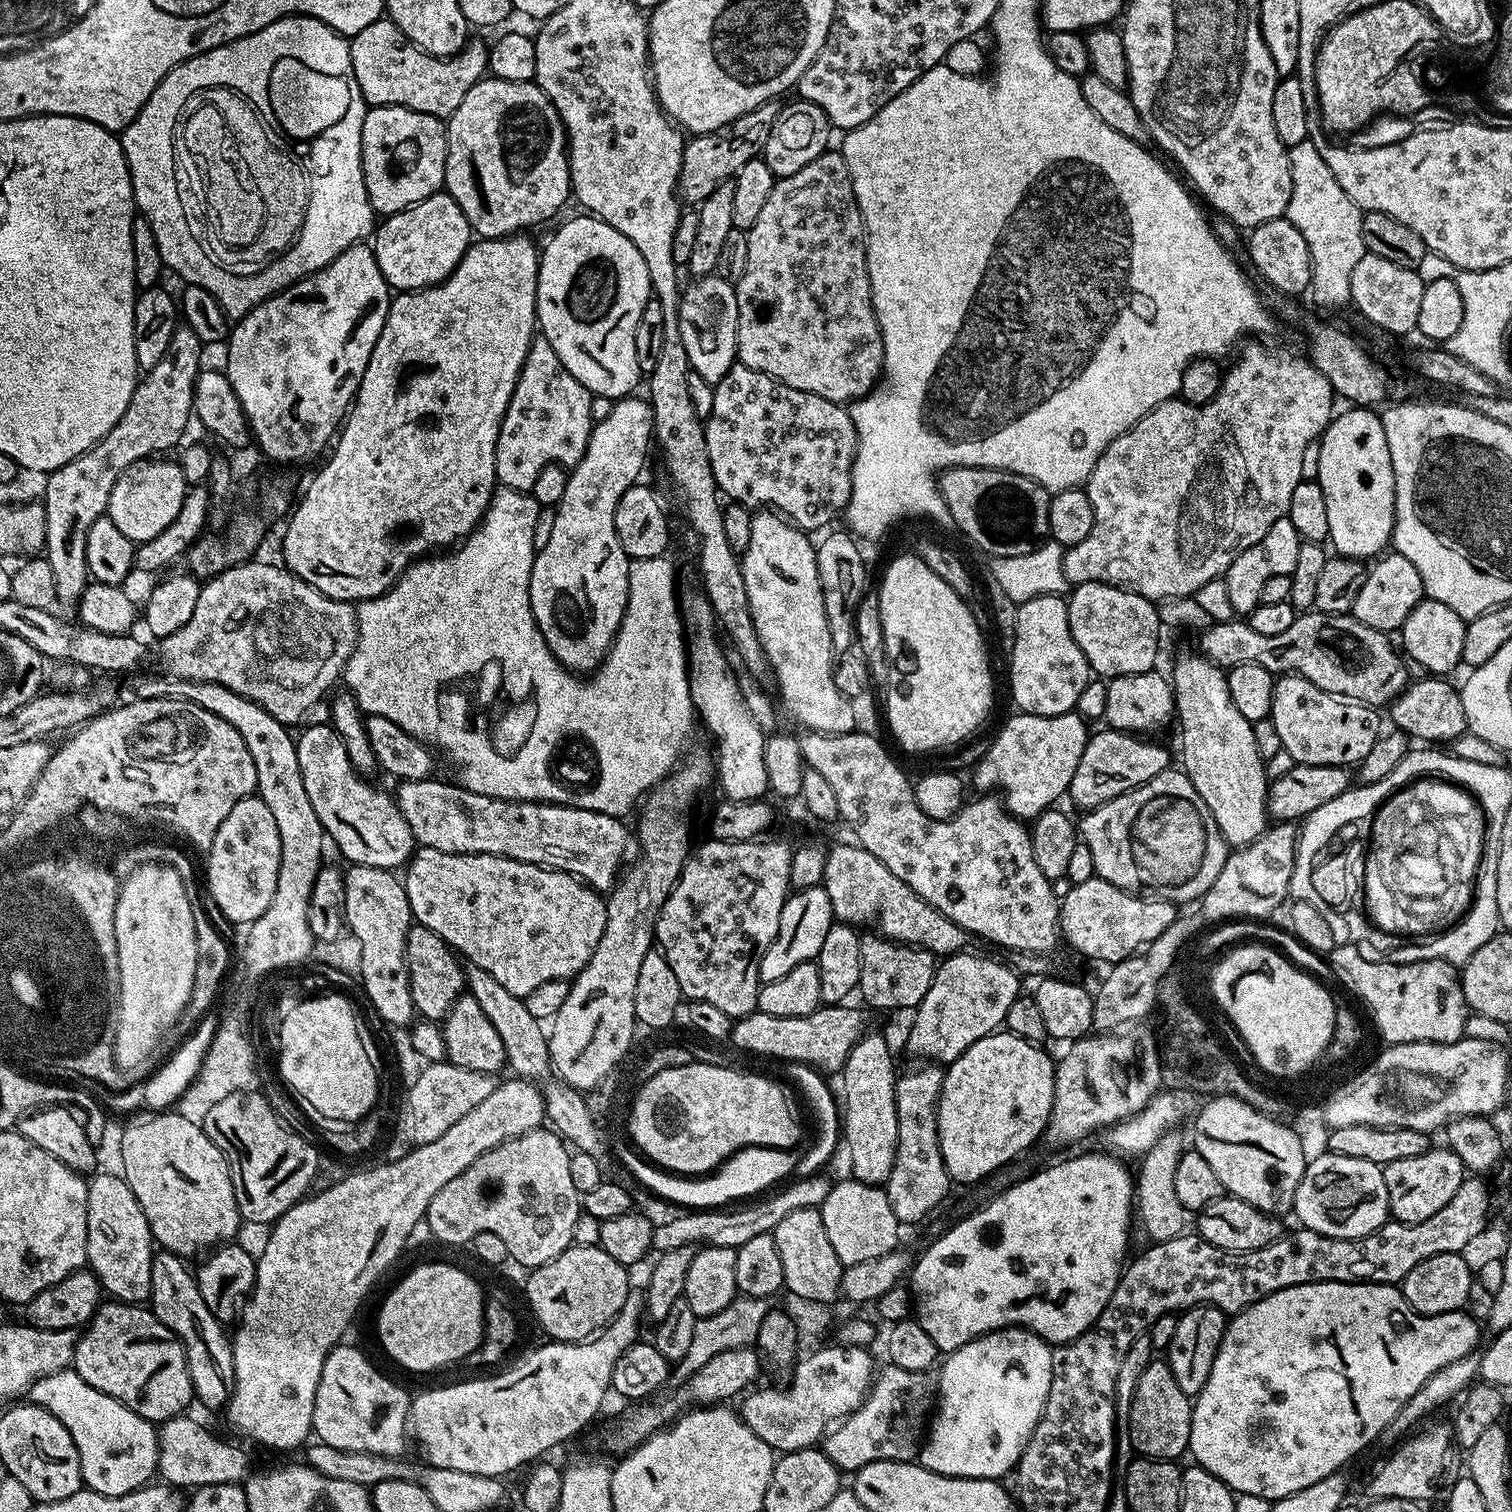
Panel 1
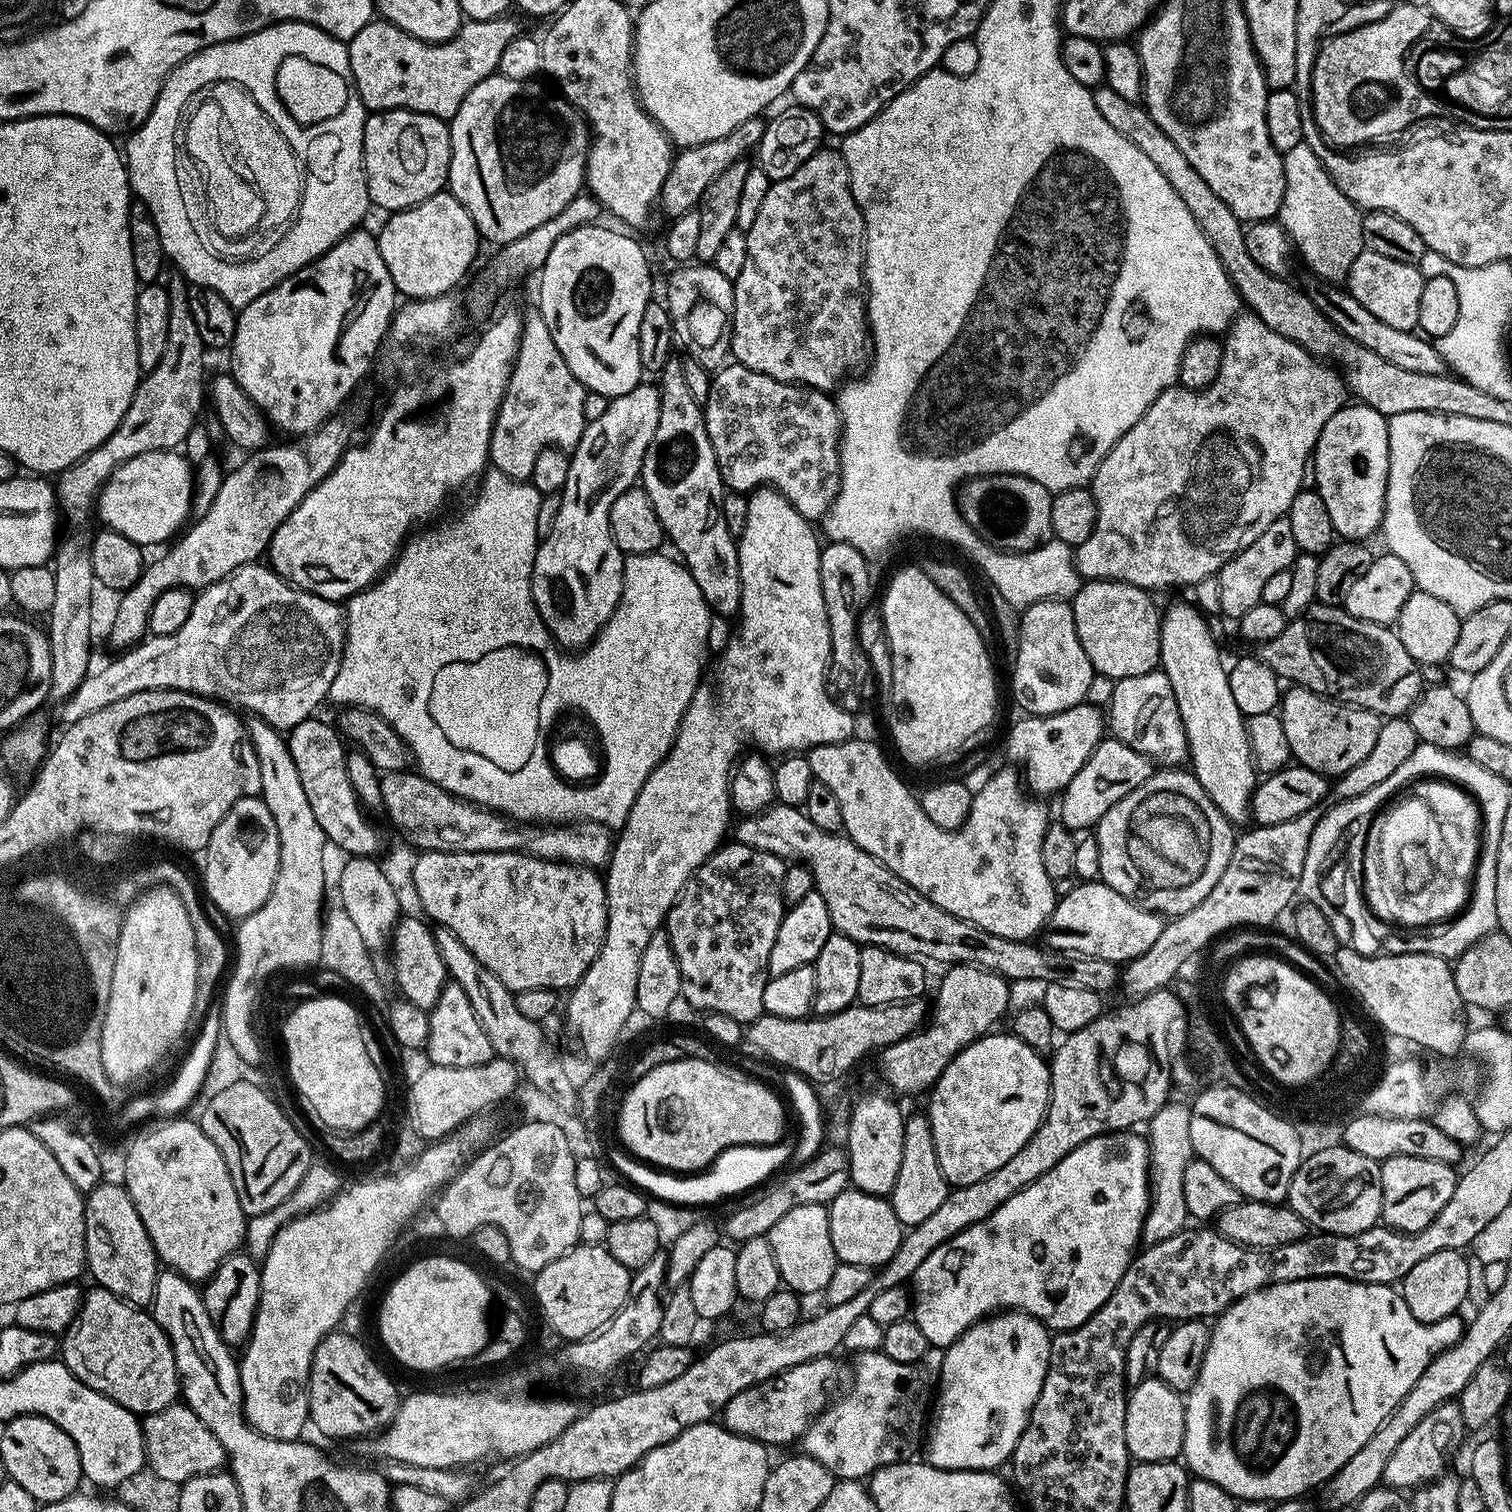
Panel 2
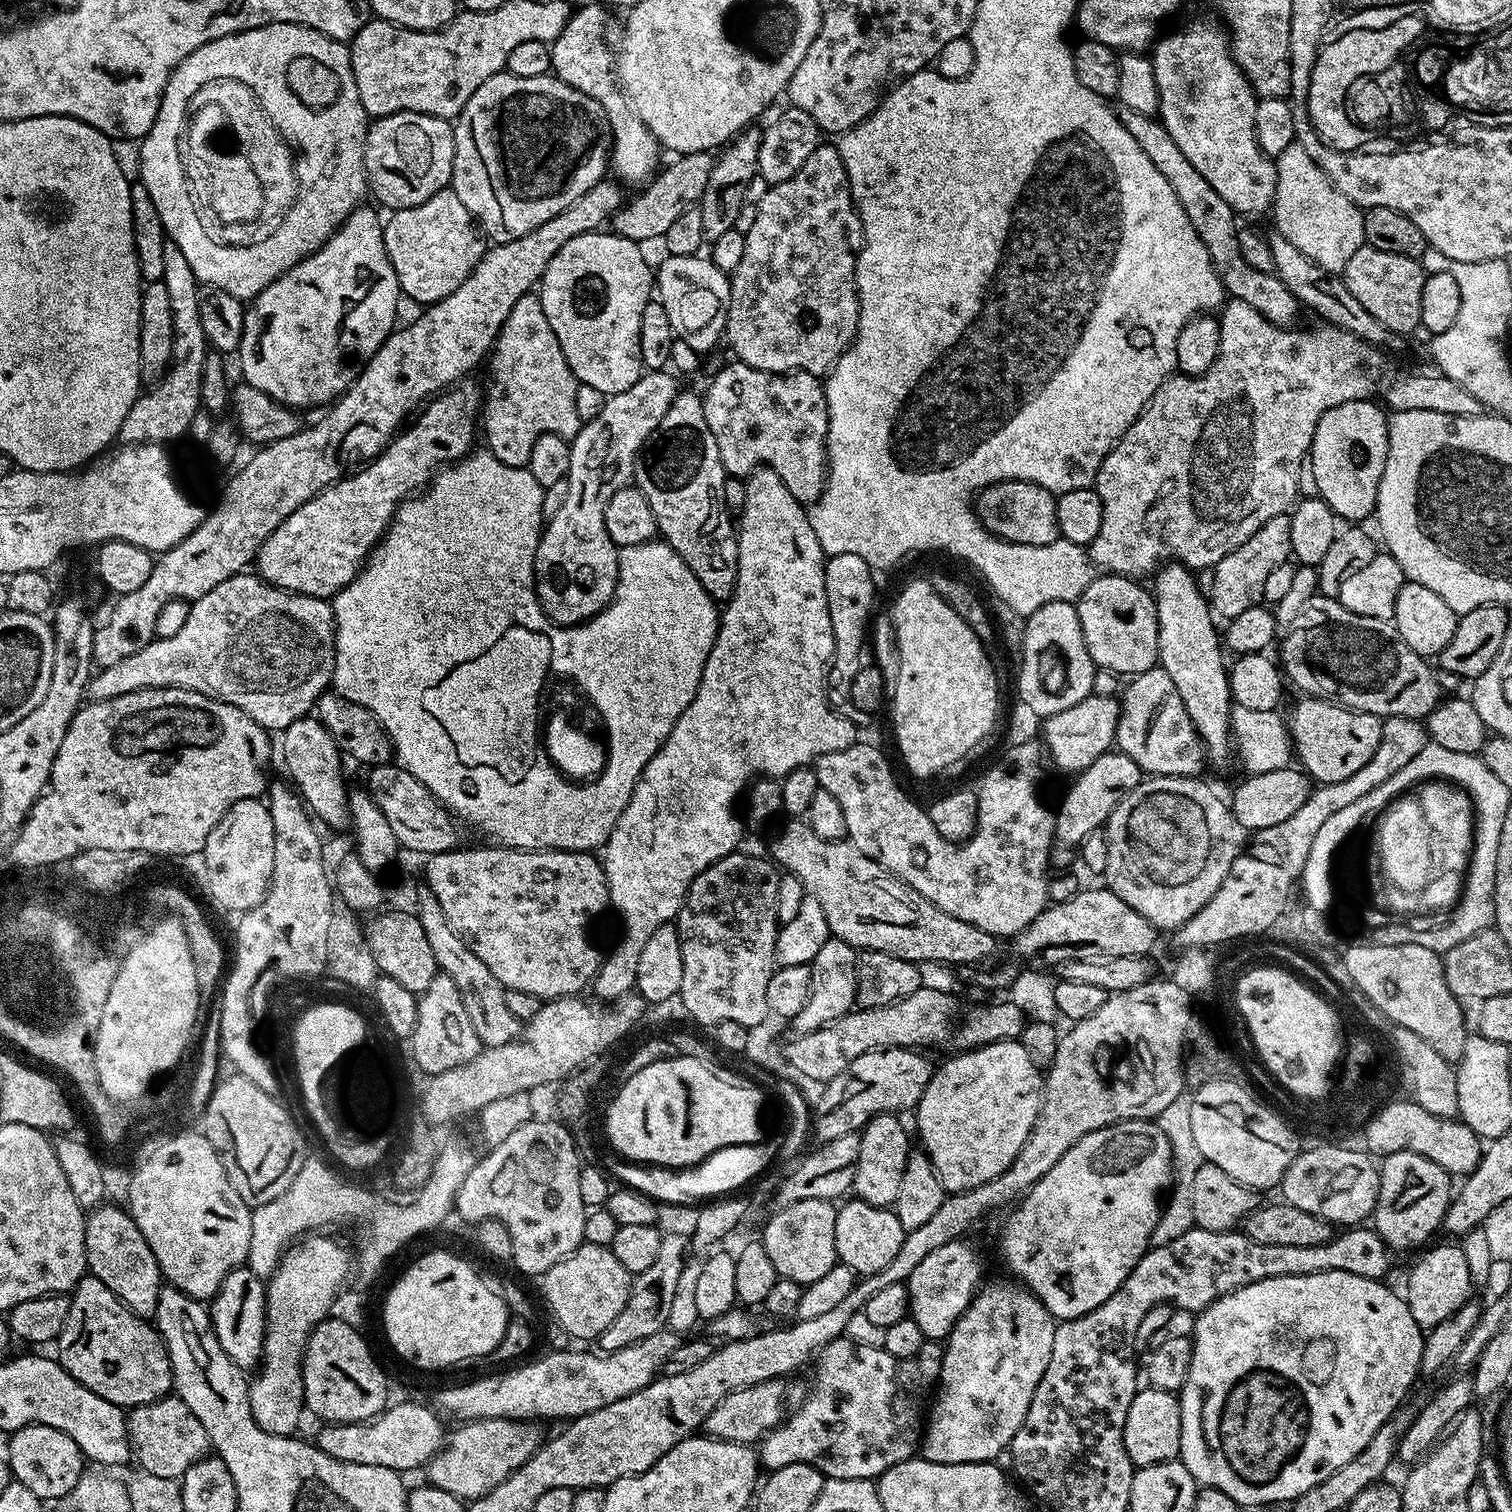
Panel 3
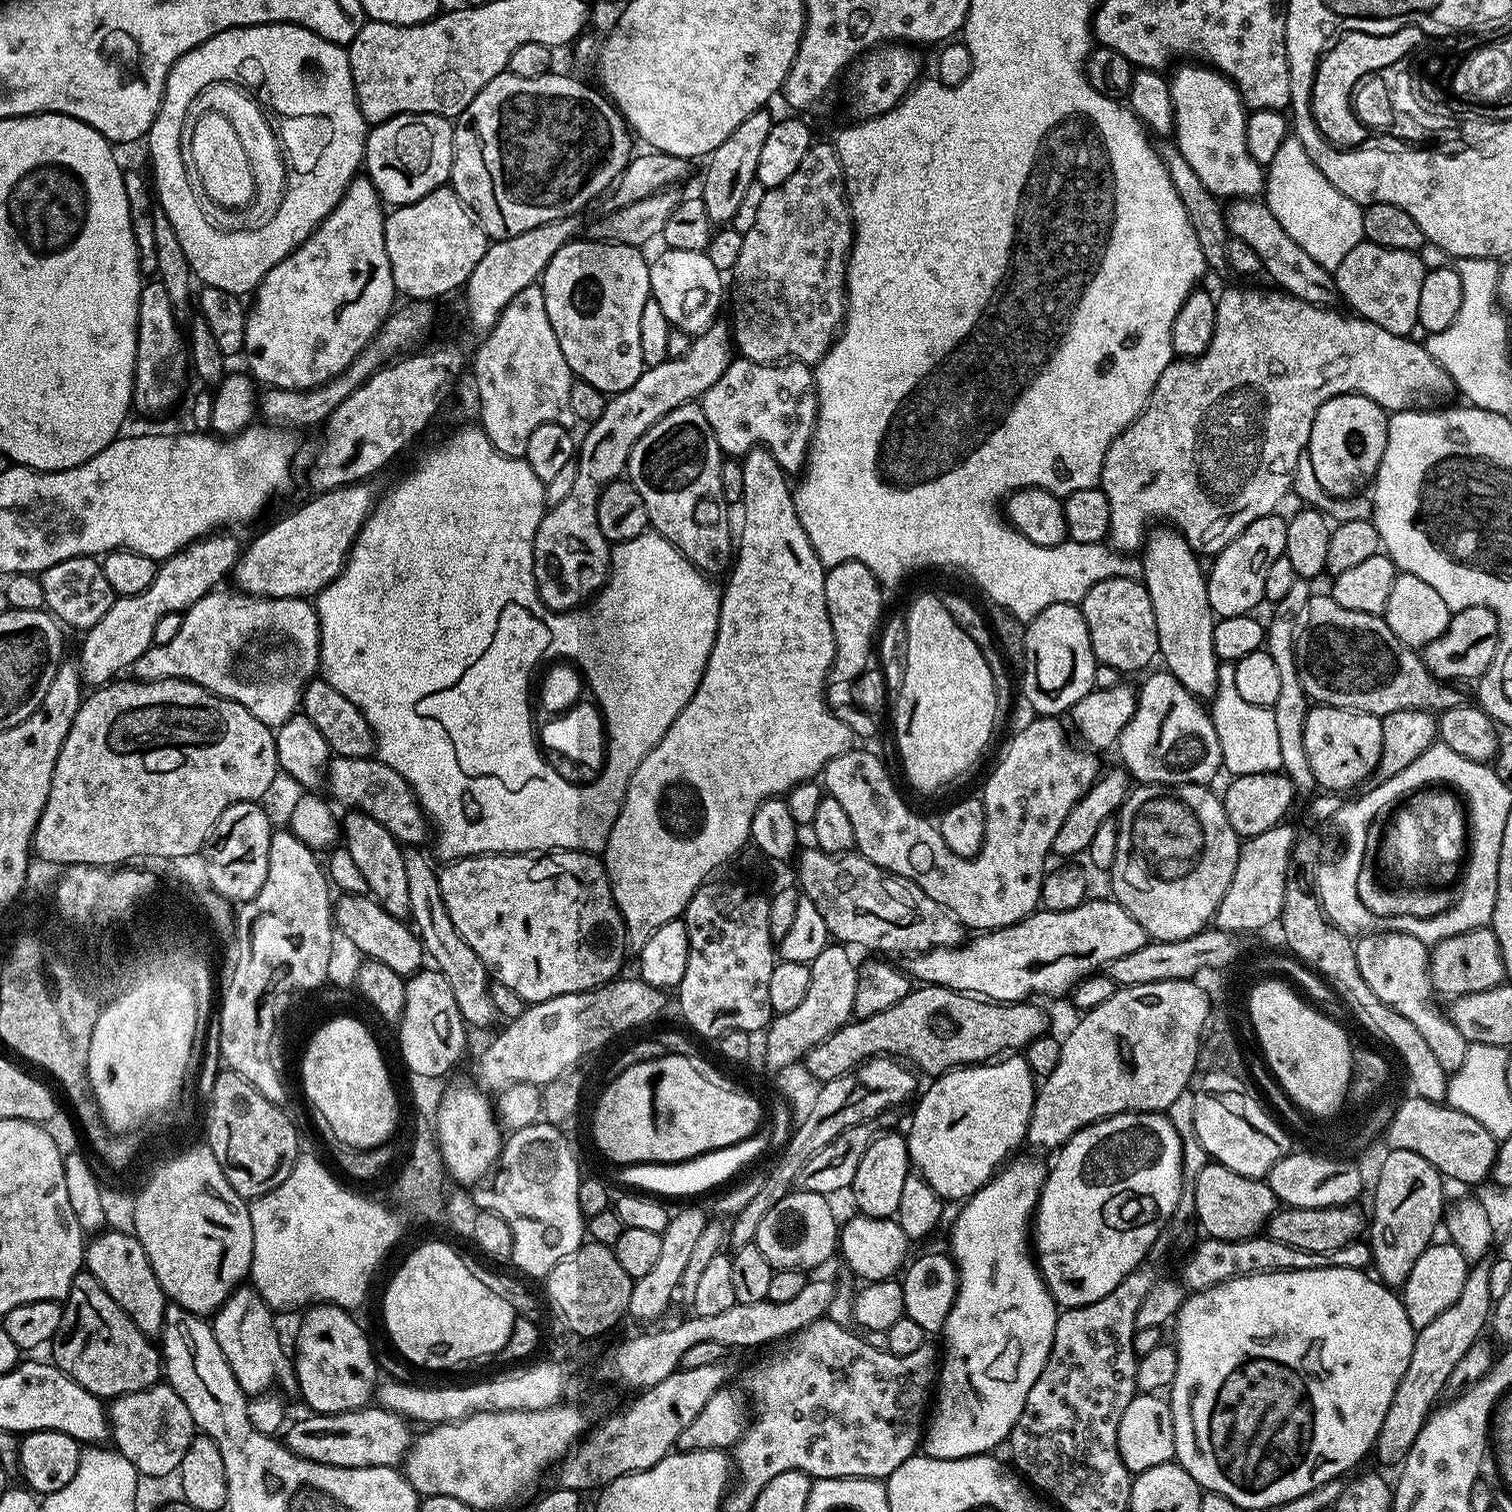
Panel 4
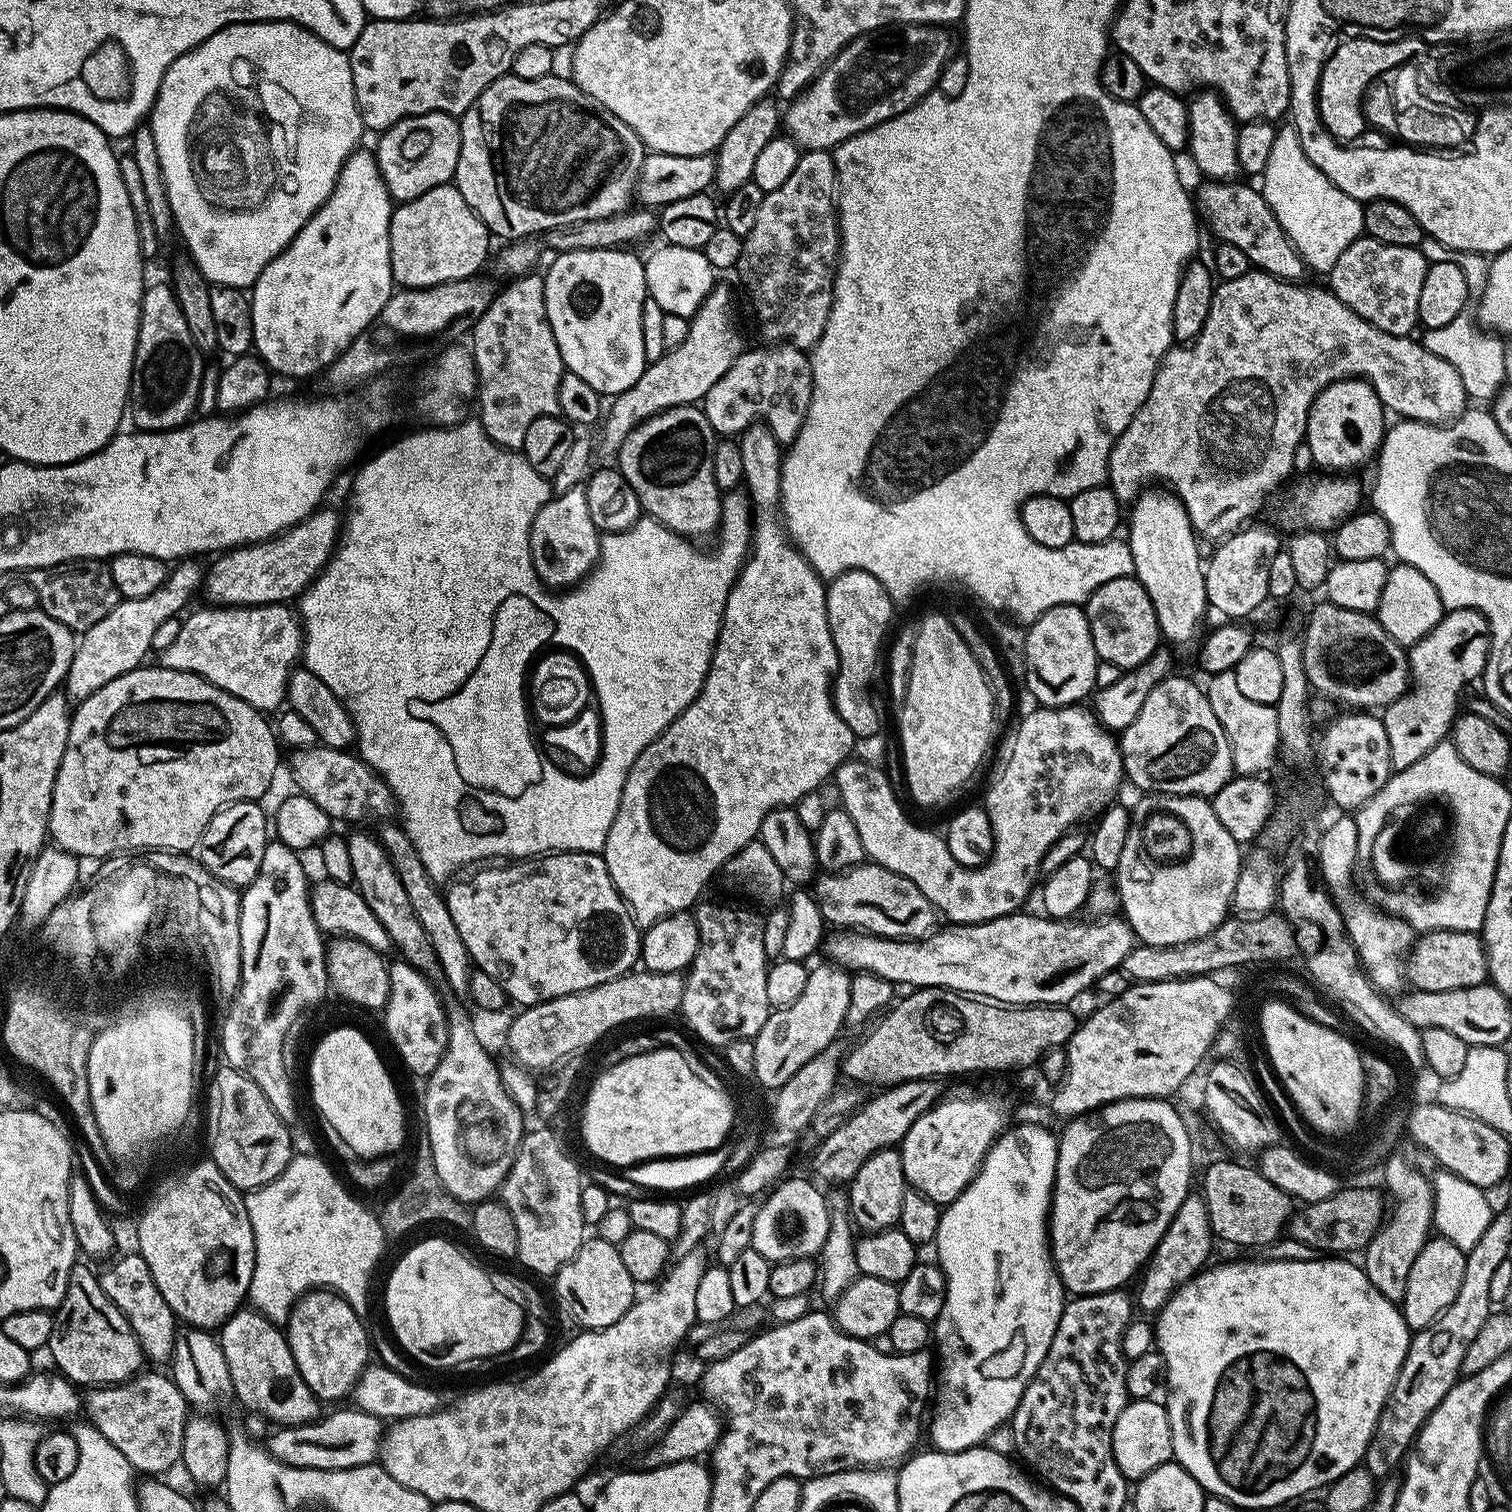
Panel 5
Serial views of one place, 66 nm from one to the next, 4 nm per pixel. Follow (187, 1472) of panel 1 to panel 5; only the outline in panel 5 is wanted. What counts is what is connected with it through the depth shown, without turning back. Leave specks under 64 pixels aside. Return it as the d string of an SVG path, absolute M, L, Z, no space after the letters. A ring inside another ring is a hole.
M149 1370L141 1371L139 1374L132 1377L126 1384L109 1384L107 1388L92 1388L89 1391L89 1396L85 1395L82 1400L82 1408L86 1413L88 1411L87 1419L91 1425L97 1428L103 1435L106 1436L108 1442L112 1443L125 1456L125 1460L129 1466L140 1474L164 1474L174 1467L175 1464L180 1463L180 1455L182 1454L182 1438L186 1434L186 1426L190 1419L190 1405L187 1398L182 1394L182 1390L178 1390L178 1386L172 1381L171 1375L162 1373L160 1370L152 1370L156 1372L148 1372Z

